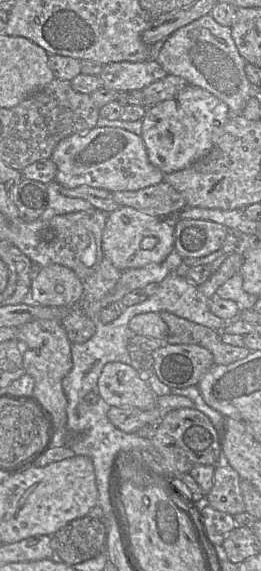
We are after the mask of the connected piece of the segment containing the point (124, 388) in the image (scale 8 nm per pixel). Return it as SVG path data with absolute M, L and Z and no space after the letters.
M121 363L105 364L97 382L98 392L109 406L152 409L157 395L134 367Z

